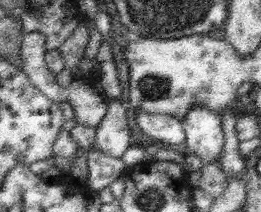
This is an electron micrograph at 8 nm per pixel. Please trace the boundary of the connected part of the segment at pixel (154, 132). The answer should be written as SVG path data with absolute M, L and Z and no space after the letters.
M136 111L137 123L153 142L186 150L188 135L183 120L165 113Z

